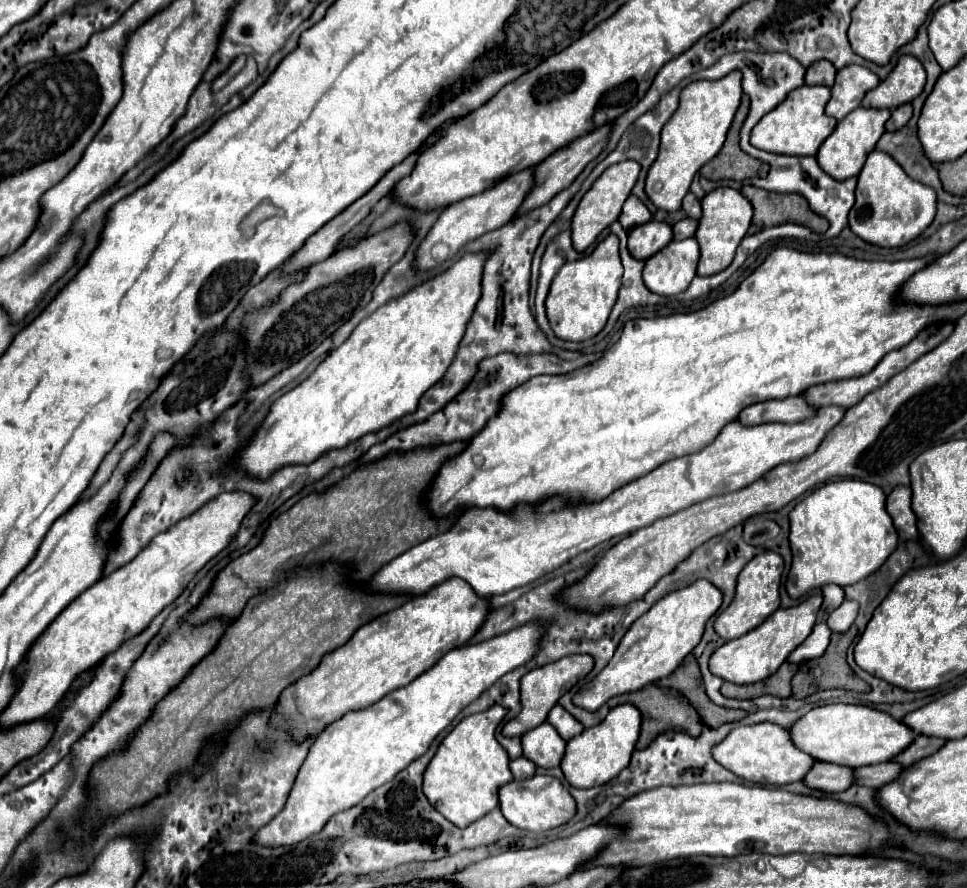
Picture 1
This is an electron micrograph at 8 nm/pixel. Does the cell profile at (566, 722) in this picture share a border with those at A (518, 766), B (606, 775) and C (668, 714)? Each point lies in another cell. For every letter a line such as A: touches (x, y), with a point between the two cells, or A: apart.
A: apart
B: touches (575, 735)
C: apart

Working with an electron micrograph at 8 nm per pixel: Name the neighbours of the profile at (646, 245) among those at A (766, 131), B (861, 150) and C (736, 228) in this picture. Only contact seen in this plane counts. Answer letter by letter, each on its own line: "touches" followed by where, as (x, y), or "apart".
A: apart
B: apart
C: apart

